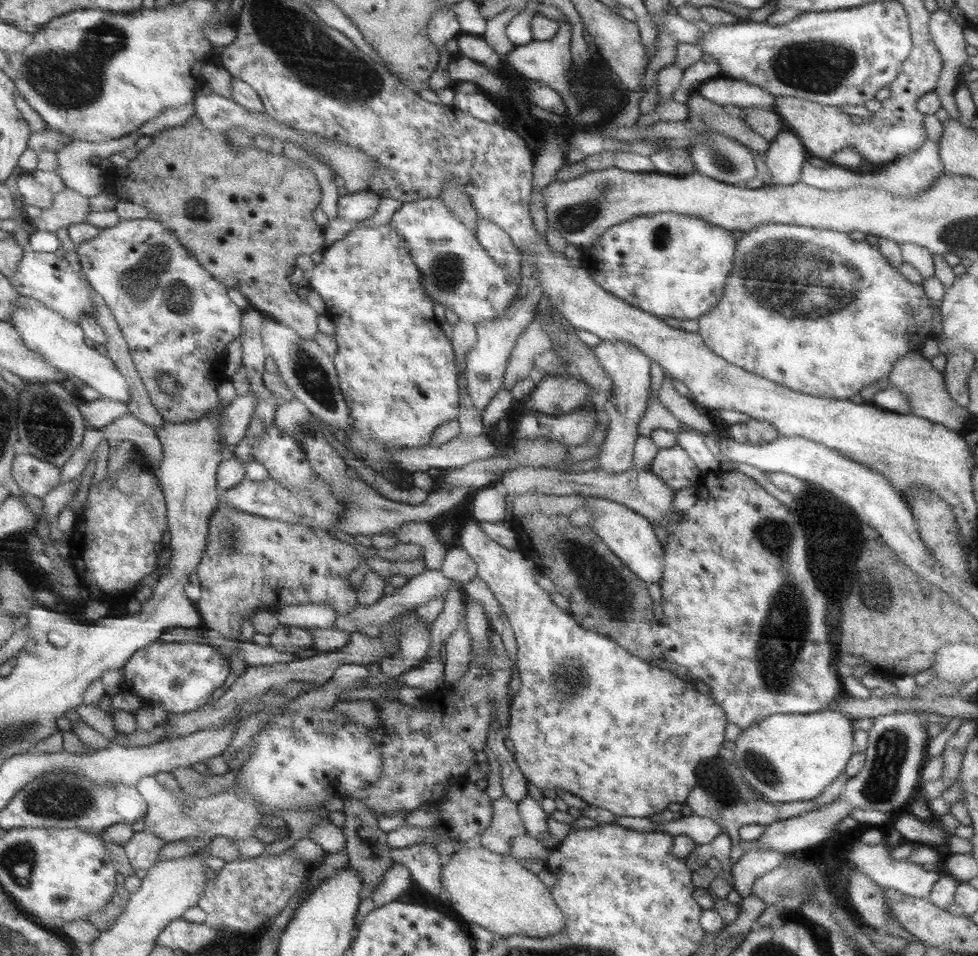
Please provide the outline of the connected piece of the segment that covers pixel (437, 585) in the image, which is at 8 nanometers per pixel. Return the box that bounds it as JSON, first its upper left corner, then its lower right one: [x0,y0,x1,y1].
[333,569,452,634]

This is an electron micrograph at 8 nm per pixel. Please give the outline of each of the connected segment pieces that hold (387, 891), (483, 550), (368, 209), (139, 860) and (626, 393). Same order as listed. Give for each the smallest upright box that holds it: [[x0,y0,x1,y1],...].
[[357,863,412,918],[460,520,728,818],[338,192,383,223],[123,829,163,870],[591,341,652,474]]

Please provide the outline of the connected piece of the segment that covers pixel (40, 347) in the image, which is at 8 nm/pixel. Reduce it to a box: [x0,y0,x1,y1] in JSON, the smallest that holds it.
[6,296,130,403]

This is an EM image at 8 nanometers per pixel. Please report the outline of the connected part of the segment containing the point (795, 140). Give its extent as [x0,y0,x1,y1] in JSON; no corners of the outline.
[764,126,809,186]

